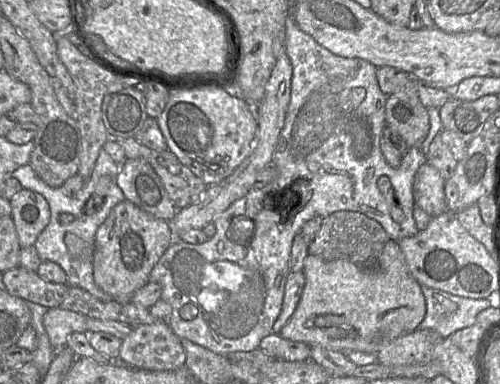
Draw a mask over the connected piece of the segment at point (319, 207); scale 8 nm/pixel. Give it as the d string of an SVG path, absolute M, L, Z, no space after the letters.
M289 16L286 21L285 50L292 65L292 84L290 102L288 105L284 127L280 133L278 142L272 155L272 163L277 168L276 178L262 188L252 188L244 197L236 200L225 211L217 215L213 219L216 232L213 237L209 238L206 242L200 244L191 244L175 238L170 247L160 257L149 275L149 281L156 282L161 285L161 297L172 307L168 324L174 333L180 339L188 339L193 343L220 355L237 351L248 352L257 349L259 348L261 340L272 333L273 325L282 309L285 285L287 277L291 271L290 256L292 243L294 237L301 232L303 225L308 220L316 216L325 218L336 211L349 210L363 213L369 218L377 221L383 227L391 240L399 241L404 237L411 237L418 233L418 229L415 225L415 220L413 217L413 182L418 169L425 161L427 161L428 150L431 142L442 129L439 108L427 108L430 128L426 139L419 148L410 147L407 149L406 153L402 155L401 164L399 167L391 167L386 162L380 149L380 140L384 126L386 125L385 103L387 100L387 95L381 91L378 85L376 77L377 68L370 62L360 58L346 58L333 54L328 49L321 46L312 36L303 32L298 27L292 16Z

